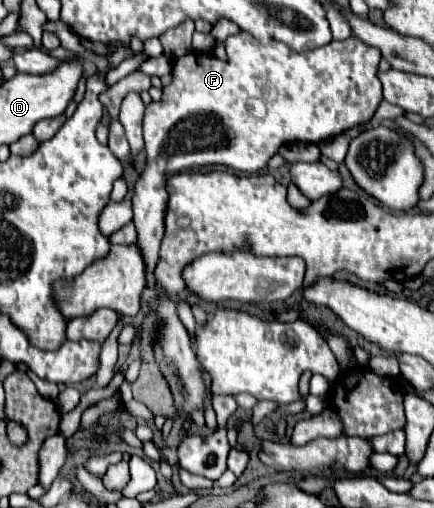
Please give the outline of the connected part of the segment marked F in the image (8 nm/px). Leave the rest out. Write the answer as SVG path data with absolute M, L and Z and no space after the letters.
M240 30L238 34L234 36L228 36L226 38L226 56L228 60L220 60L218 56L214 54L208 54L208 52L198 52L198 50L192 50L180 58L176 58L176 62L172 64L172 82L168 86L164 86L164 94L162 94L162 102L150 102L146 106L146 116L144 116L144 142L146 142L146 154L148 154L148 162L146 162L146 168L142 170L142 178L136 182L136 196L134 196L134 226L136 226L136 232L138 232L138 240L136 240L136 246L140 248L140 254L144 258L144 264L146 264L146 286L148 288L156 288L156 276L154 276L154 270L156 270L156 264L158 264L158 250L160 250L160 240L162 240L162 234L164 234L164 210L166 210L166 200L168 200L168 194L166 194L166 188L162 182L162 178L174 174L174 172L182 172L186 168L194 168L194 166L212 166L212 164L222 164L222 166L228 166L228 168L234 168L234 170L240 170L240 172L248 172L248 174L256 174L260 170L264 170L270 162L270 158L284 146L284 144L292 144L292 142L310 142L310 144L318 144L320 140L328 140L328 138L334 138L338 134L342 134L344 130L360 124L360 122L368 122L374 112L378 110L380 102L382 102L382 84L376 76L378 72L378 62L382 58L382 54L374 48L374 46L368 46L364 44L360 38L352 36L348 40L332 40L330 44L326 46L320 46L320 48L314 48L314 50L294 50L290 48L288 44L284 42L270 42L270 44L264 44L260 40L256 40L250 32L246 30Z

